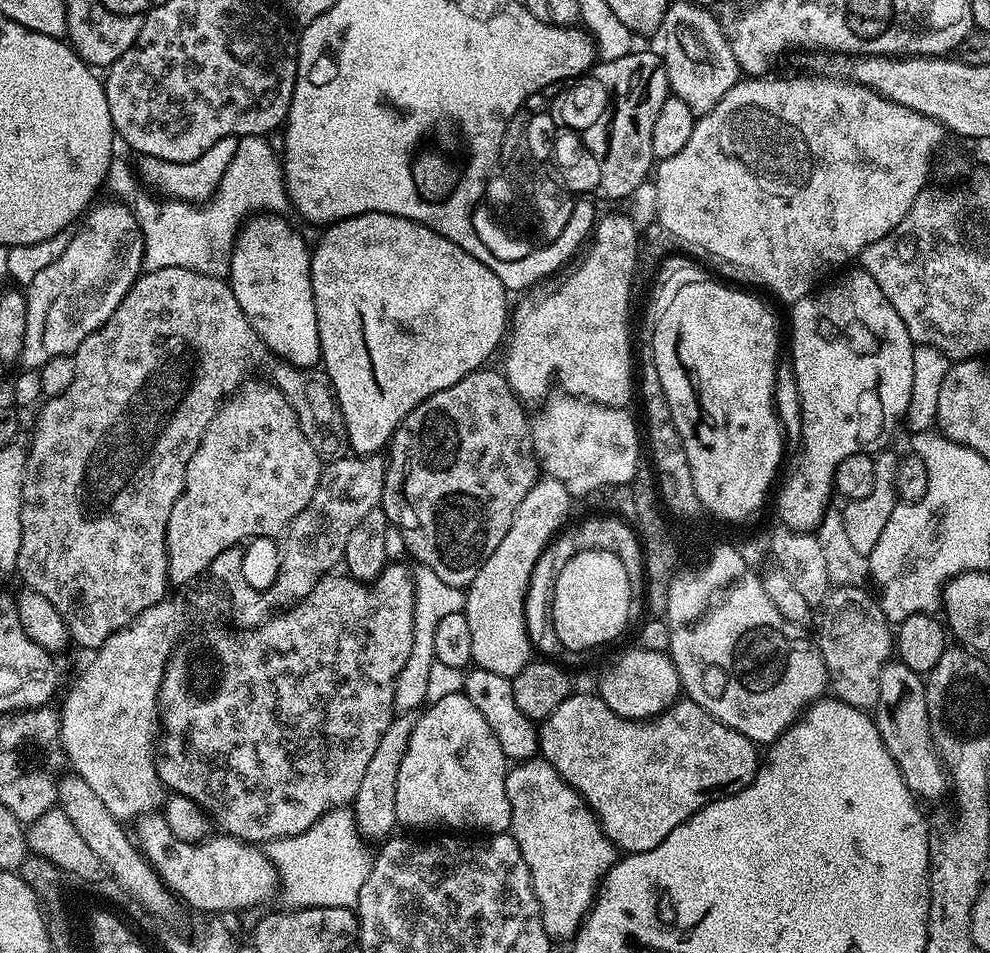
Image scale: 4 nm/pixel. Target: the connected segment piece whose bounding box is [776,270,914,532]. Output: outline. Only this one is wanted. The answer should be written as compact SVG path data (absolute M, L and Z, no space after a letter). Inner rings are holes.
M863 270L847 272L841 280L825 283L791 305L790 363L801 400L800 440L804 444L804 457L796 473L785 482L776 500L776 512L780 515L779 523L793 532L812 532L820 525L830 508L828 499L834 496L832 479L834 470L838 470L838 462L850 458L850 454L875 454L887 449L888 439L895 434L896 427L901 427L910 406L914 343L906 325L870 274Z

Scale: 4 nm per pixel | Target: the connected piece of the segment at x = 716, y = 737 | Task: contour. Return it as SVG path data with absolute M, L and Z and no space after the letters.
M573 694L567 696L543 720L539 725L538 735L540 737L539 755L546 762L550 762L550 766L554 766L554 770L558 770L561 778L592 807L593 814L600 819L604 833L624 854L654 850L654 846L658 846L662 842L662 838L666 838L666 834L670 834L670 830L674 830L674 826L686 822L686 818L690 818L698 809L706 807L711 800L720 800L724 796L732 796L738 790L745 788L756 777L758 767L758 756L756 760L758 748L757 745L750 742L750 738L738 734L738 730L730 730L730 726L718 722L718 718L714 718L709 712L702 710L702 706L698 706L693 700L687 698L677 700L661 716L653 716L651 720L627 720L619 716L614 710L610 710L608 703L601 700L599 695L579 696L579 694Z

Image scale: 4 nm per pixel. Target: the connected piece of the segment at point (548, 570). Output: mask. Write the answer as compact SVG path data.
M612 518L614 520L588 520L581 528L572 528L561 531L551 542L544 547L544 555L534 562L534 570L530 574L528 583L528 597L524 599L524 617L528 619L528 636L531 638L533 645L540 648L541 653L552 654L555 648L558 648L558 641L552 630L552 618L550 609L552 606L552 588L556 585L557 569L552 568L548 559L550 556L560 556L561 561L578 555L579 552L585 552L588 548L606 548L613 552L626 566L626 574L630 578L630 590L632 591L633 601L640 602L646 596L646 579L644 571L644 551L641 548L640 538L634 532L624 532L629 522L624 518Z

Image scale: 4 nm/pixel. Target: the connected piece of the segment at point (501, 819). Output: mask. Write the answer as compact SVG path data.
M463 691L448 692L434 700L419 713L402 754L402 764L398 766L398 790L394 794L397 825L405 824L408 828L444 828L440 830L473 828L476 834L507 833L512 826L510 798L506 798L510 761L502 746L498 746L494 730L486 726L486 718L478 714L478 706L474 706L474 702L470 702Z

